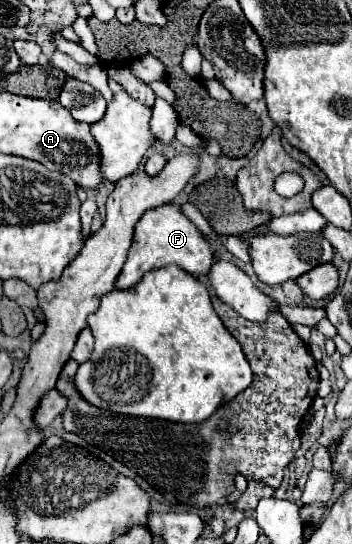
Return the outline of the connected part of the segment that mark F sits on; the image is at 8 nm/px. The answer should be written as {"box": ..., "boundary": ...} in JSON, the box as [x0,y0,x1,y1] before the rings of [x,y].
{"box":[116,204,214,290],"boundary":[[[164,204],[164,206],[148,210],[138,220],[136,230],[134,230],[134,240],[132,240],[132,246],[128,250],[126,264],[116,280],[116,288],[118,290],[136,288],[146,272],[168,266],[168,264],[176,264],[182,270],[186,270],[188,274],[200,276],[200,274],[206,274],[210,270],[212,258],[214,256],[212,256],[208,244],[202,240],[198,228],[180,212],[180,206]]]}

